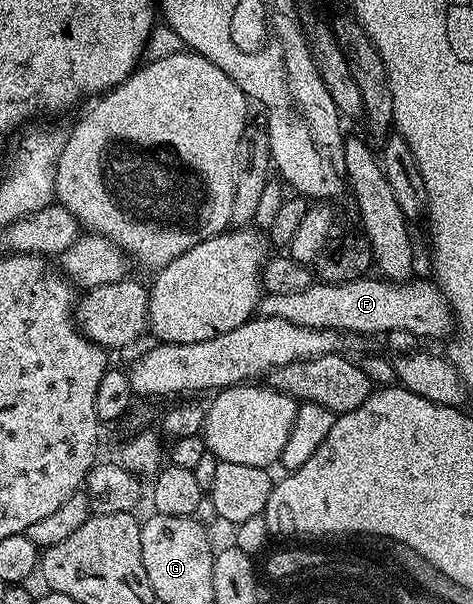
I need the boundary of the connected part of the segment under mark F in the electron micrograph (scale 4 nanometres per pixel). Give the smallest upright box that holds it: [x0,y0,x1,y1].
[259,276,454,340]

